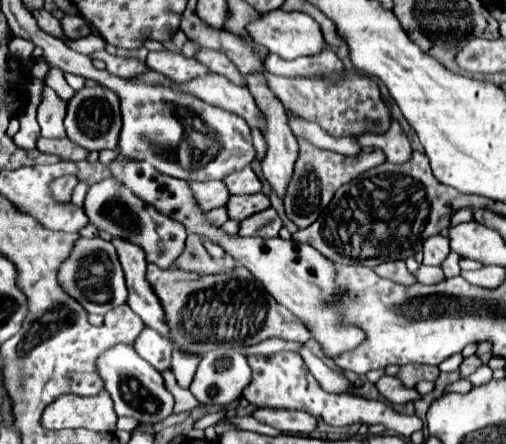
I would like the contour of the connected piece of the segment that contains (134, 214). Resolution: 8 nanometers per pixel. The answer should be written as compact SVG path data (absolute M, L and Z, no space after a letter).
M114 176L104 178L102 182L90 186L84 200L84 210L86 216L90 218L90 224L94 224L102 232L112 234L112 226L122 226L122 236L126 236L128 242L140 246L146 252L146 260L158 264L160 268L170 268L174 260L182 254L186 242L184 224L170 220L166 214L142 202L138 196L134 196L134 192L130 192L130 188L114 180Z

